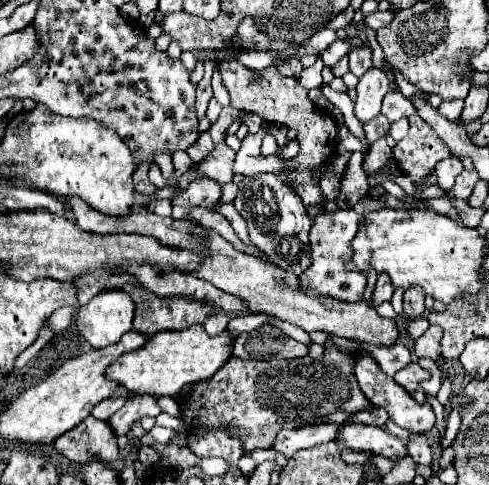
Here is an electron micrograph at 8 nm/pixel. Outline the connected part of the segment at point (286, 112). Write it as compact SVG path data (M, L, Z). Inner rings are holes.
M222 62L220 64L220 74L222 74L224 86L230 92L232 106L238 110L250 112L250 114L258 114L268 124L278 124L278 126L298 130L298 140L300 140L302 150L300 150L300 156L294 158L294 162L300 166L300 170L296 170L296 174L284 174L280 178L292 180L296 184L294 190L300 194L304 204L318 204L322 200L322 192L318 188L318 180L308 174L308 166L316 166L316 162L324 162L324 158L328 158L332 154L336 134L338 134L336 120L332 118L330 112L314 106L314 102L308 98L308 90L302 88L296 78L282 76L274 66L270 66L260 72L260 76L262 76L260 81L252 82L251 72L251 69L240 62ZM228 70L236 70L236 74L228 74ZM228 78L236 78L236 80L228 80Z

